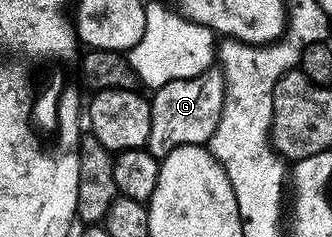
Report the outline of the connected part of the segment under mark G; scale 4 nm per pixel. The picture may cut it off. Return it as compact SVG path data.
M208 70L188 80L171 81L154 89L150 101L151 129L147 139L147 151L162 158L181 146L206 145L213 130L217 130L217 122L221 118L223 73L219 70Z

